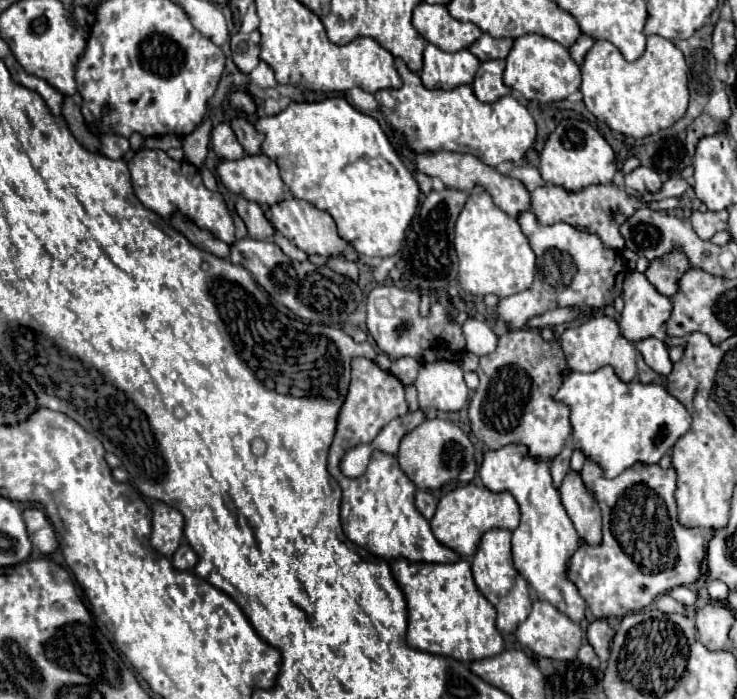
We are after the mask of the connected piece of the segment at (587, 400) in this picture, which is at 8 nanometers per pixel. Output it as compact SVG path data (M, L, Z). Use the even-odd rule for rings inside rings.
M610 365L600 367L594 373L570 371L564 377L556 399L570 405L570 423L576 447L596 461L604 469L606 477L616 477L636 461L658 463L692 425L686 407L662 385L640 381L626 383Z

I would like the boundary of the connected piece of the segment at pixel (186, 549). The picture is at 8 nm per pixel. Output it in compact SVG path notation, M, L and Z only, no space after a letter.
M182 541L182 545L178 547L178 551L172 557L172 565L180 571L192 571L196 567L196 563L198 563L196 551L186 541Z

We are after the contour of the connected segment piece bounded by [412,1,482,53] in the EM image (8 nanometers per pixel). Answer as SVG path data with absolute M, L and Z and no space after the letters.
M426 1L416 5L412 25L426 41L450 53L468 49L482 35L478 25L458 21L444 5L432 5Z

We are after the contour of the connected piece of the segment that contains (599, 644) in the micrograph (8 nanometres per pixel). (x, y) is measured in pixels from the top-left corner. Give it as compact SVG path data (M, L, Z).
M596 619L588 625L586 637L590 641L590 645L594 647L596 655L600 657L600 661L608 661L610 655L610 645L614 639L614 629L608 625L606 619Z

